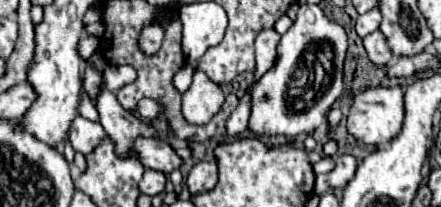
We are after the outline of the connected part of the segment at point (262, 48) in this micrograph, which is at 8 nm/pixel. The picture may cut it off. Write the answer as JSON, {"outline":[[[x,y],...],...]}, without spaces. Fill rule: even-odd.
{"outline":[[[275,28],[263,30],[255,40],[255,56],[257,56],[257,68],[253,84],[261,80],[265,72],[269,72],[277,60],[277,44],[281,40],[281,34]]]}

